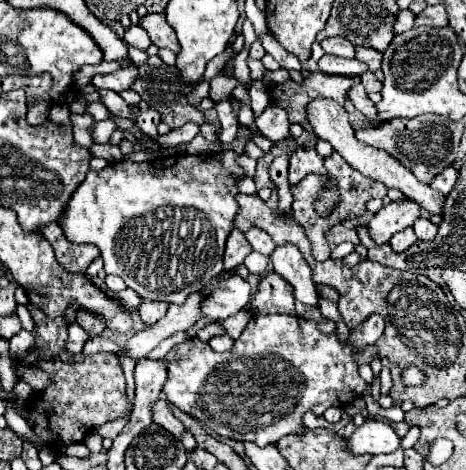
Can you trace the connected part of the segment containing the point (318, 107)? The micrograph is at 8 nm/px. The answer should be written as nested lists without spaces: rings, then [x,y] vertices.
[[[323,98],[311,100],[307,104],[307,120],[309,120],[313,132],[317,134],[317,138],[327,140],[333,146],[333,150],[339,152],[355,170],[359,170],[361,174],[365,174],[365,176],[369,176],[369,178],[373,178],[377,182],[383,182],[387,188],[401,190],[409,200],[417,202],[431,216],[441,216],[443,214],[443,204],[445,204],[447,196],[441,194],[441,192],[437,192],[437,190],[433,190],[431,186],[419,182],[413,176],[413,172],[409,172],[407,168],[399,166],[393,156],[387,156],[387,152],[375,150],[371,146],[363,146],[359,140],[355,140],[353,138],[353,128],[351,128],[351,124],[347,120],[347,112],[345,112],[345,108],[339,102],[335,102],[335,100],[323,100]]]

